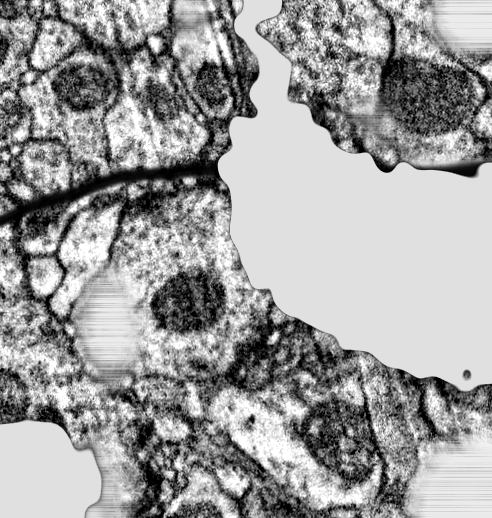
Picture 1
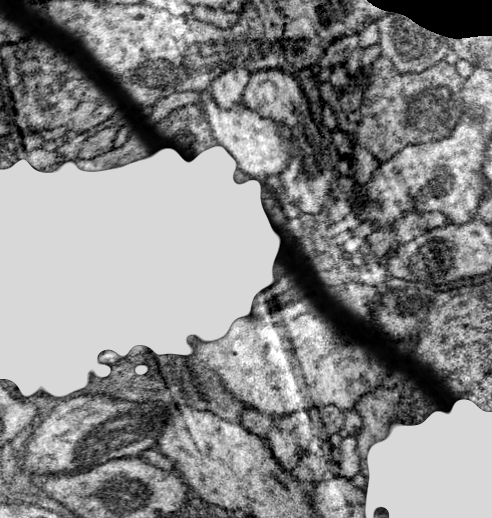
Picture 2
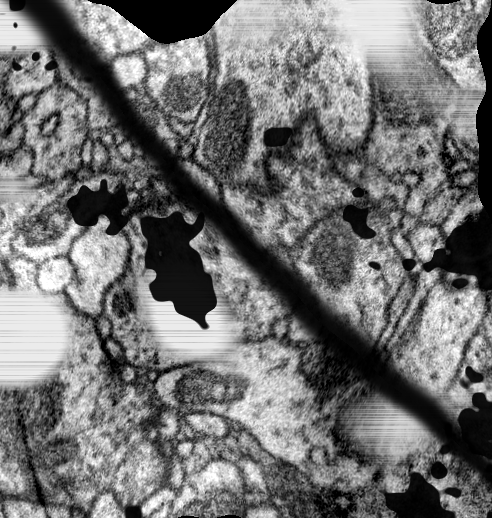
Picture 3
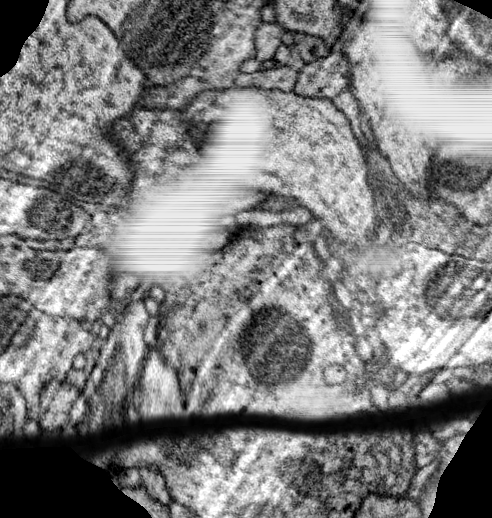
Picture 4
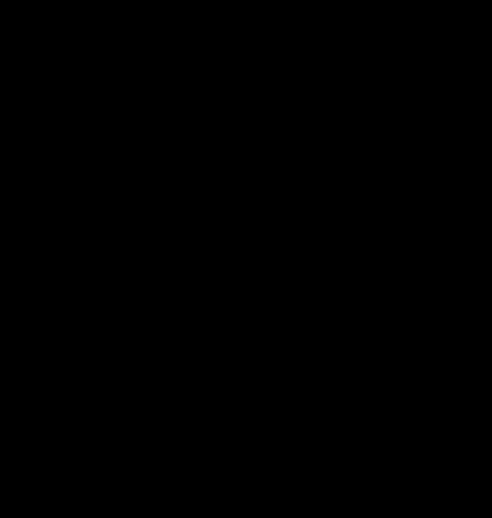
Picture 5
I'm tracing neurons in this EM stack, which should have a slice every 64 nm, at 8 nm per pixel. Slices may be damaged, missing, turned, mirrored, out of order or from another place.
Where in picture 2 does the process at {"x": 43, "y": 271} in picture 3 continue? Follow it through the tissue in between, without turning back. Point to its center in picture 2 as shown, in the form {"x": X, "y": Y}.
{"x": 228, "y": 86}

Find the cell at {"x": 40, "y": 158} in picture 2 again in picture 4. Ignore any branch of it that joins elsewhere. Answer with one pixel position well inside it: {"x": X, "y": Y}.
{"x": 249, "y": 326}

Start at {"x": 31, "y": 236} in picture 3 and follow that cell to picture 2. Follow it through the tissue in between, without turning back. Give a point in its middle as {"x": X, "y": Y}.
{"x": 307, "y": 178}

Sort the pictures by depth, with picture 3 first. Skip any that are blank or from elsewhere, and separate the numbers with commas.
3, 1, 4, 2

